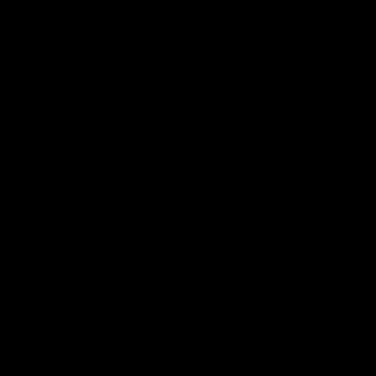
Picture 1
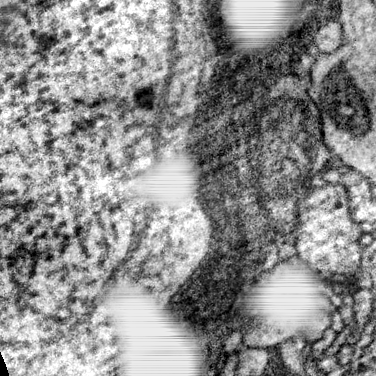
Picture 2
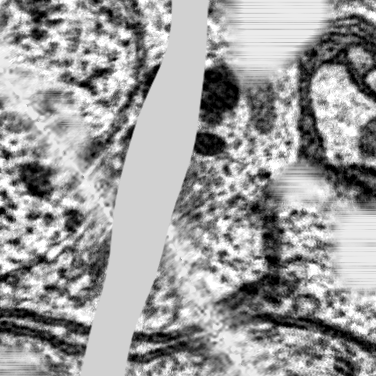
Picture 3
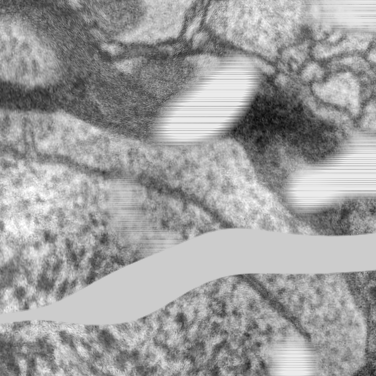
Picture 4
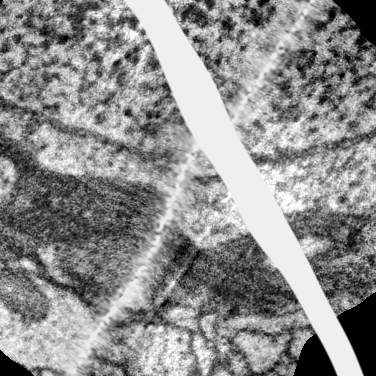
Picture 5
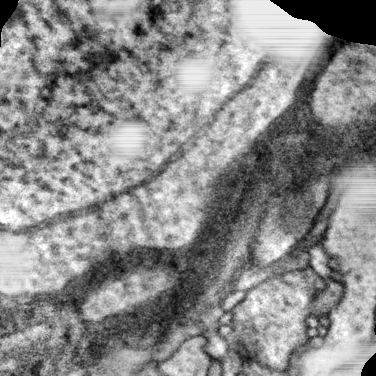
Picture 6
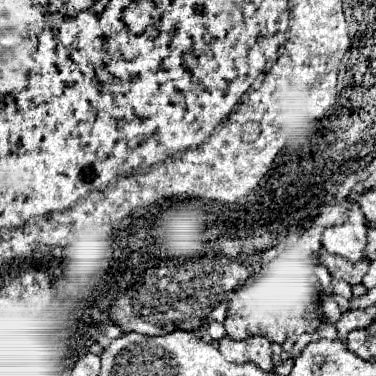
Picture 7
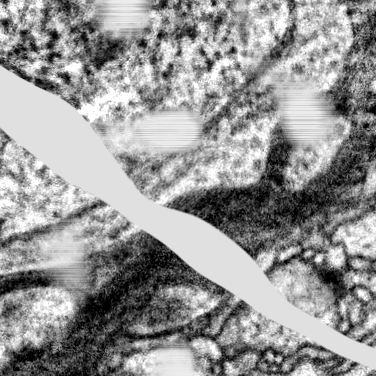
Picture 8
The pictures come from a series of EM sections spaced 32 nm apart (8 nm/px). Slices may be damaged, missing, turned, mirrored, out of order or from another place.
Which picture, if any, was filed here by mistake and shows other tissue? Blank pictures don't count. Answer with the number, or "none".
3

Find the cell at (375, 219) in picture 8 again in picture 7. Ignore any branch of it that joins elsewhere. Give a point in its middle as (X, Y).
(348, 239)

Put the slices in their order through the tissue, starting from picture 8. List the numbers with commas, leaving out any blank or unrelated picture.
8, 6, 4, 5, 7, 2

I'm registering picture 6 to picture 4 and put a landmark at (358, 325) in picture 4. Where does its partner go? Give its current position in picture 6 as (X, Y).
(5, 284)

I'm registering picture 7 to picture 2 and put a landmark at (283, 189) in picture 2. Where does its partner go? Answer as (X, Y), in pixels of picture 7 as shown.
(216, 278)

